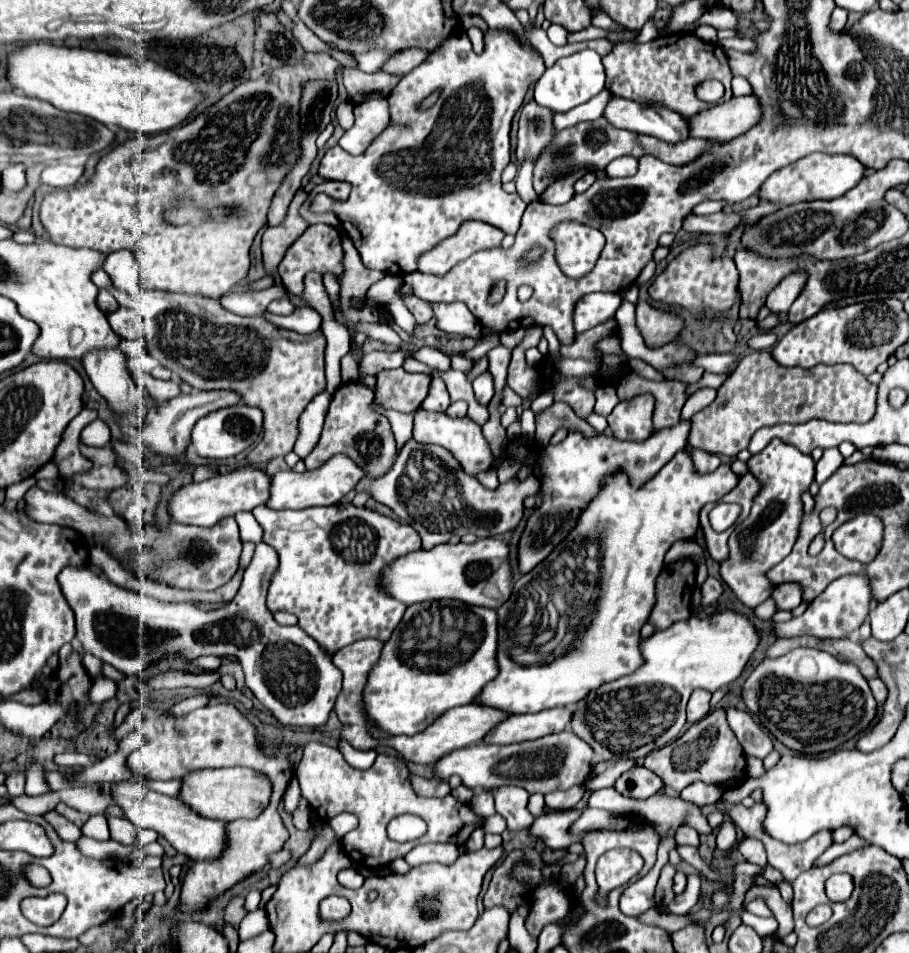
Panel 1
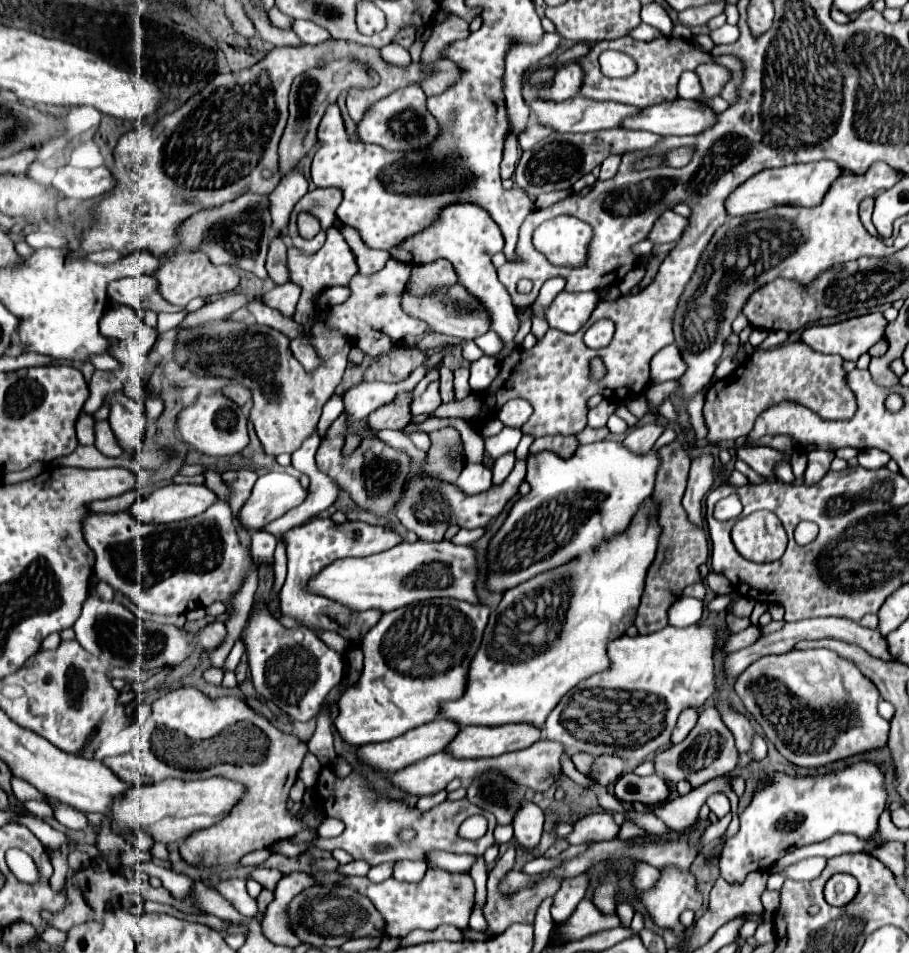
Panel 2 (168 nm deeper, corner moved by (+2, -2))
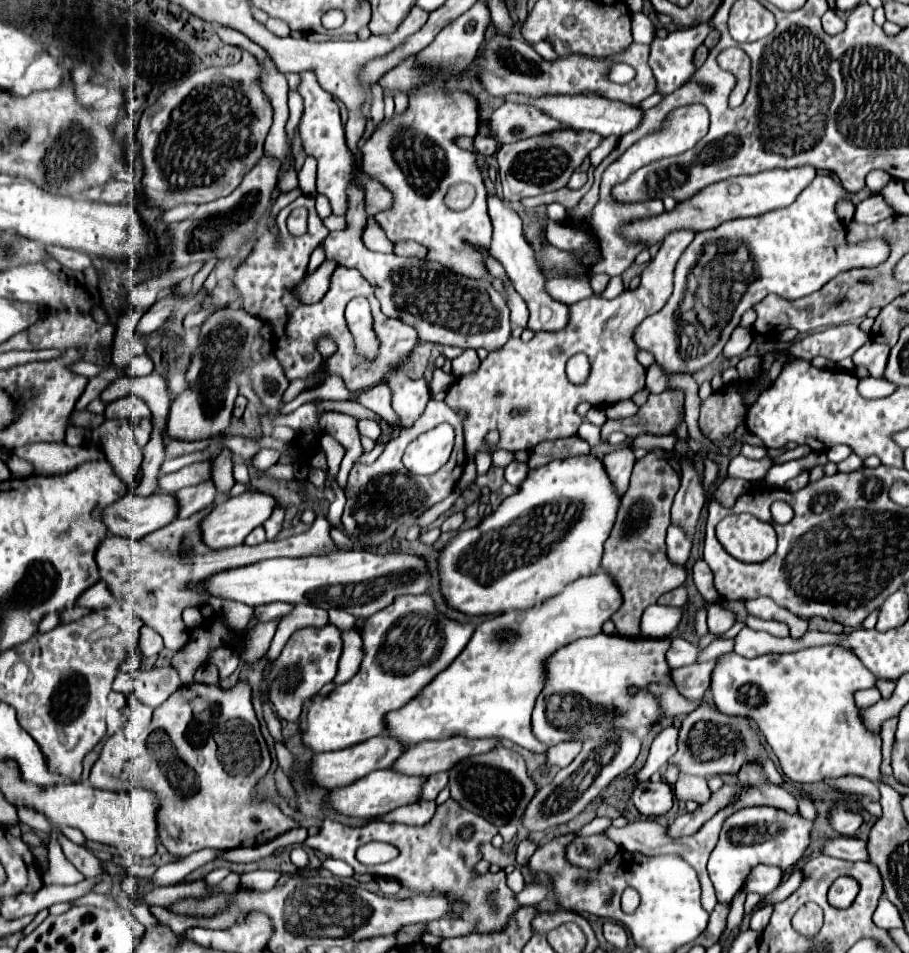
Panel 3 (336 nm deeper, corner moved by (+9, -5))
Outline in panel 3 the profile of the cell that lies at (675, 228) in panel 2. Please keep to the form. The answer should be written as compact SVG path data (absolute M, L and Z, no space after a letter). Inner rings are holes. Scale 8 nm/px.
M602 191L600 193L600 201L598 205L594 207L592 211L592 219L594 219L594 233L599 240L599 246L601 253L604 253L604 259L602 263L594 265L592 267L592 273L606 273L610 277L614 275L622 275L634 261L634 257L646 249L646 243L644 241L638 241L636 239L636 245L634 241L628 243L628 241L622 241L622 237L618 235L618 229L624 225L624 223L630 223L630 221L642 221L642 219L648 219L648 217L656 217L656 215L662 215L664 213L664 205L662 201L646 201L646 203L636 203L636 205L620 205L616 201L612 201L612 195L608 191Z

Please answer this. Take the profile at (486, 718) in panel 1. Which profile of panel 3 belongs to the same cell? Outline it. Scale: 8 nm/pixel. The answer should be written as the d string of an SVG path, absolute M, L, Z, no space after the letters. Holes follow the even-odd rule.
M380 735L380 737L372 737L372 739L364 741L364 743L358 743L358 745L348 747L348 749L314 755L312 765L310 765L310 773L312 773L312 777L314 777L314 781L318 785L328 787L328 789L336 789L336 787L350 785L352 781L358 781L360 777L366 777L372 771L390 769L404 751L406 751L406 747L400 745L400 741L396 741L396 739L388 737L388 735Z

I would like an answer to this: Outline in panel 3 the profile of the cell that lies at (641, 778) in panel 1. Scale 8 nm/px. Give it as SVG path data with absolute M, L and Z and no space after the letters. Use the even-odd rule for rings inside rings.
M646 781L646 783L638 783L632 789L630 799L642 815L658 817L658 815L666 815L672 809L674 793L666 781L658 781L658 783Z

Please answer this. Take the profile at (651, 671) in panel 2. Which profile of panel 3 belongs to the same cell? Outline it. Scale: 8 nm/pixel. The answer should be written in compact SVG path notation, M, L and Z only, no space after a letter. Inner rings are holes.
M600 633L596 637L584 637L580 641L574 641L572 645L566 645L564 649L558 649L556 655L548 659L548 685L544 687L544 693L536 701L536 709L532 713L532 733L538 741L546 743L548 747L558 745L562 741L588 741L594 737L602 737L608 729L622 725L624 729L636 733L640 739L646 737L646 733L662 723L664 711L660 705L660 699L646 691L648 685L666 685L676 687L670 677L670 665L666 661L666 651L670 649L670 637L664 639L648 639L648 637L620 637L620 635L606 635ZM630 689L638 689L636 693L630 693ZM568 693L580 695L584 701L582 707L568 707Z

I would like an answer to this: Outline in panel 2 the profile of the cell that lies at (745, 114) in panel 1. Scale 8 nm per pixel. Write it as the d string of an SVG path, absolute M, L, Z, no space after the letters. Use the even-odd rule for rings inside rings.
M675 100L641 108L639 114L625 118L621 128L647 130L659 136L687 136L699 134L713 124L715 114L711 108L705 108L695 100Z

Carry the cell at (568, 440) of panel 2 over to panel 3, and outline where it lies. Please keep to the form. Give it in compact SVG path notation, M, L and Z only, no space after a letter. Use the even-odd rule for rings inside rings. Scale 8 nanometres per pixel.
M576 435L566 439L542 441L530 451L528 467L538 467L538 465L546 465L552 459L566 459L572 455L586 455L586 453L590 453L590 445Z

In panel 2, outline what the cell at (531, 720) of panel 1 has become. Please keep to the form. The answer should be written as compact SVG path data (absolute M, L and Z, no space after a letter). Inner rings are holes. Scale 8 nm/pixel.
M531 724L467 726L449 742L445 752L457 758L495 758L497 754L523 750L537 740L541 740L541 730Z

